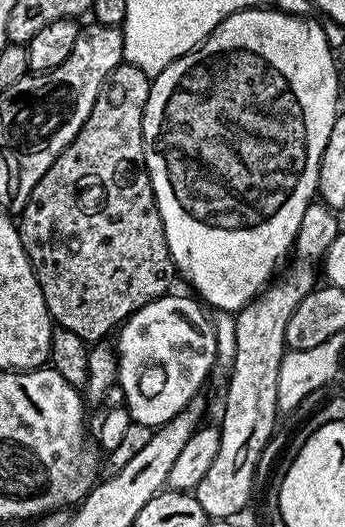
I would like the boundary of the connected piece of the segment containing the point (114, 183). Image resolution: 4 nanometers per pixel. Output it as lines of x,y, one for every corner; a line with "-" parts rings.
129,64
117,66
112,73
107,76
101,88
97,99
93,103
93,111
89,111
89,119
81,127
81,131
61,151
61,155
41,175
41,183
33,187
29,195
29,203
25,203
22,213
18,214
17,226
21,243
24,245
24,251
28,255
28,261
35,272
37,283
40,284
41,291
44,293
45,303
48,305
48,315
56,326
73,331
79,335
86,343
99,343
104,340
106,333
114,334
119,326
137,312
141,307
145,307
149,302
156,301
157,298
164,296
171,285
171,280
177,277
177,270
174,261
171,259
171,252
165,239
165,227
161,223
159,208
153,195
151,186
151,177
147,174
147,164
145,163
145,151
143,150
143,116
145,115
145,103
149,99
152,78
141,67
133,67

